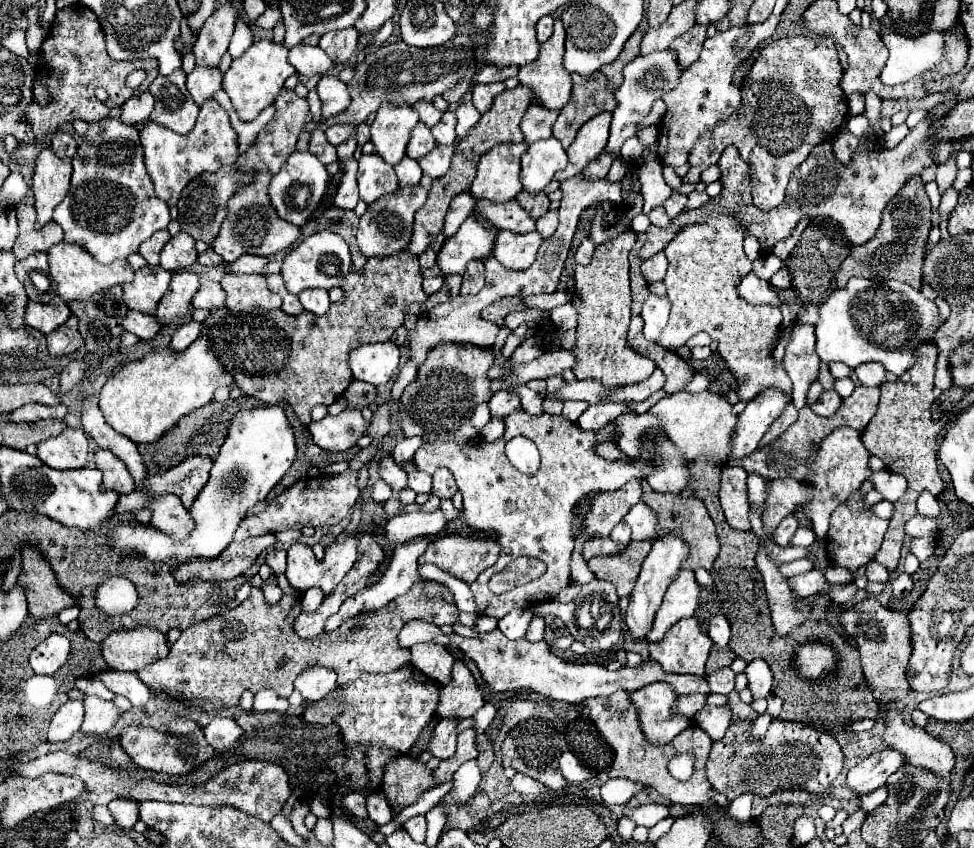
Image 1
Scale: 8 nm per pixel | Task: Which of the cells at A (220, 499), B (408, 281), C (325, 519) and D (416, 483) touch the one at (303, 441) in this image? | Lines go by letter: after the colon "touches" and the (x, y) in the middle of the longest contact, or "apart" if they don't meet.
A: touches (294, 437)
B: touches (295, 413)
C: touches (296, 482)
D: apart

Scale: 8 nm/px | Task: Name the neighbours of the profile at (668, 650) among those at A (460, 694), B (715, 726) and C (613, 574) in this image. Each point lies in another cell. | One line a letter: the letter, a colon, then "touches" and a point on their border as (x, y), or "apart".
A: apart
B: apart
C: apart

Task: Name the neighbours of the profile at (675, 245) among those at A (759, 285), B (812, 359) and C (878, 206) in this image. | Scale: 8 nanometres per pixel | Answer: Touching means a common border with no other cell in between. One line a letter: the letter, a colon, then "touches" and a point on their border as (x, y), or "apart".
A: touches (741, 294)
B: touches (788, 377)
C: touches (706, 219)

